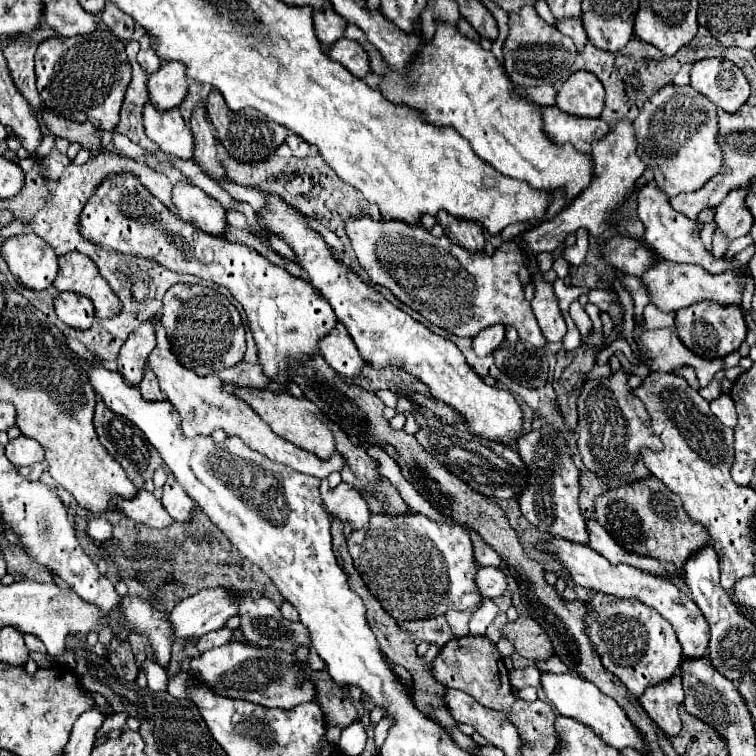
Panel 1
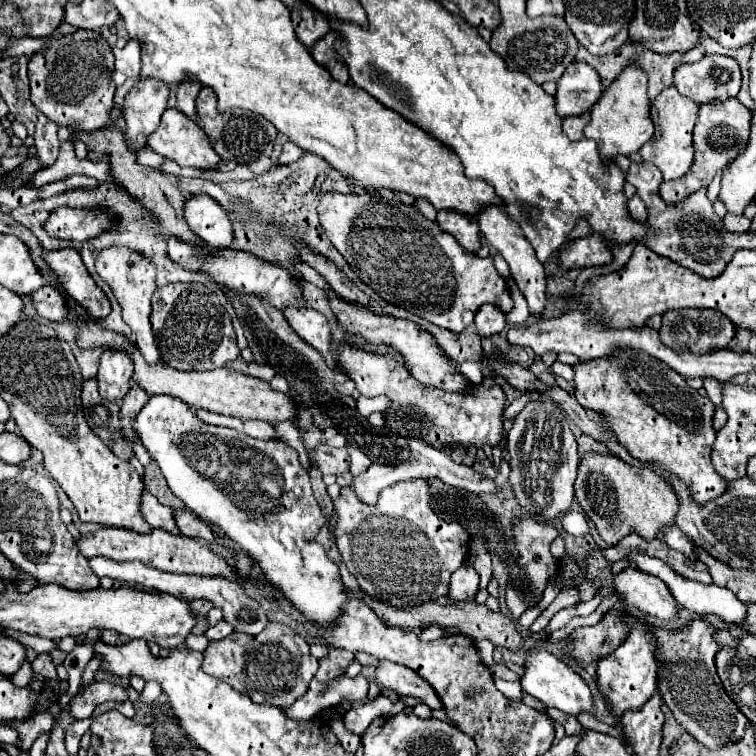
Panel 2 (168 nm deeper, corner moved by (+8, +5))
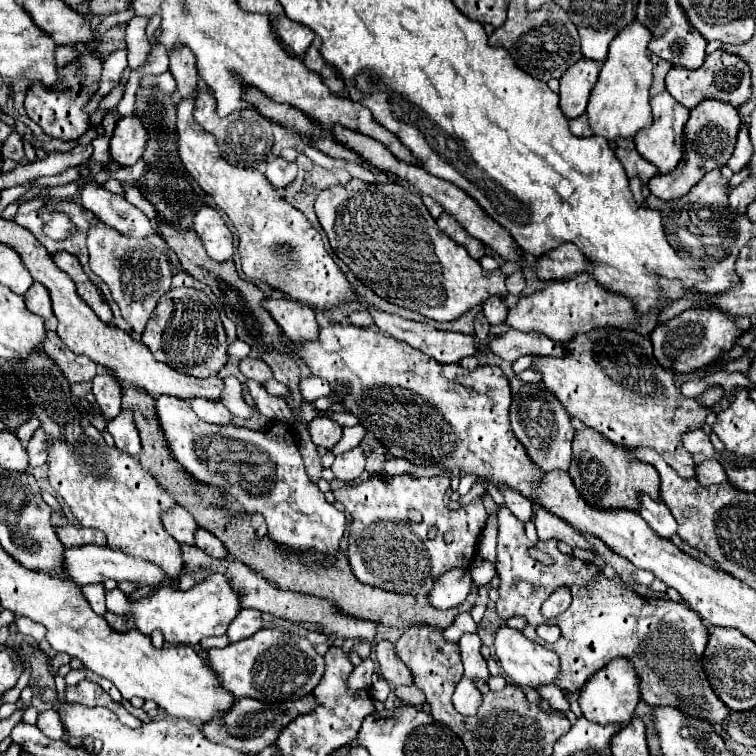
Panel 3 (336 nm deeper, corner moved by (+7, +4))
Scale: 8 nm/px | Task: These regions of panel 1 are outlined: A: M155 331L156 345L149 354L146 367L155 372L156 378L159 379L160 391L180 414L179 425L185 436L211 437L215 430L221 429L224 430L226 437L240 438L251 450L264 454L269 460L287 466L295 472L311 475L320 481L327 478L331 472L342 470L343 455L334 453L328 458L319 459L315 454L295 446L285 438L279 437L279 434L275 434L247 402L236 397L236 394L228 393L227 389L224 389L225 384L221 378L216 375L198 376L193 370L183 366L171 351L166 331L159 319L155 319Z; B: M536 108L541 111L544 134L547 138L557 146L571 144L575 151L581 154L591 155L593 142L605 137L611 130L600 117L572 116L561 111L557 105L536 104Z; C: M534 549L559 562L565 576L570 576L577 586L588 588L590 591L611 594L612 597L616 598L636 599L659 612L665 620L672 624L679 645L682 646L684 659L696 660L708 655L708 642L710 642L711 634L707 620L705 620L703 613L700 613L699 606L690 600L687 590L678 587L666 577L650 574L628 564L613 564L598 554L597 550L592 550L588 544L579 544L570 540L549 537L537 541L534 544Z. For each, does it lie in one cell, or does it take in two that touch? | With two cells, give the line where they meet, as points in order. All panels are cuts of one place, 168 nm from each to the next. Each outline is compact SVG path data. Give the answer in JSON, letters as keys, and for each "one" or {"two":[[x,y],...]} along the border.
{"A":"one","B":"one","C":"one"}

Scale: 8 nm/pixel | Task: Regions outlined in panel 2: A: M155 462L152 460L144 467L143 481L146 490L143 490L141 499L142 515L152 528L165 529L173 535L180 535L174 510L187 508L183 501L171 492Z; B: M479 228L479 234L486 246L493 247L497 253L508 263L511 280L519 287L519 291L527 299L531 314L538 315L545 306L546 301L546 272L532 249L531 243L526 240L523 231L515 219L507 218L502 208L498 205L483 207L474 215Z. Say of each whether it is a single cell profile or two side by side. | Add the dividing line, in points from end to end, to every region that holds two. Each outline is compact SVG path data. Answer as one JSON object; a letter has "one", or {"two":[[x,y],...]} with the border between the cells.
{"A":{"two":[[146,490],[160,502],[174,509]]},"B":"one"}

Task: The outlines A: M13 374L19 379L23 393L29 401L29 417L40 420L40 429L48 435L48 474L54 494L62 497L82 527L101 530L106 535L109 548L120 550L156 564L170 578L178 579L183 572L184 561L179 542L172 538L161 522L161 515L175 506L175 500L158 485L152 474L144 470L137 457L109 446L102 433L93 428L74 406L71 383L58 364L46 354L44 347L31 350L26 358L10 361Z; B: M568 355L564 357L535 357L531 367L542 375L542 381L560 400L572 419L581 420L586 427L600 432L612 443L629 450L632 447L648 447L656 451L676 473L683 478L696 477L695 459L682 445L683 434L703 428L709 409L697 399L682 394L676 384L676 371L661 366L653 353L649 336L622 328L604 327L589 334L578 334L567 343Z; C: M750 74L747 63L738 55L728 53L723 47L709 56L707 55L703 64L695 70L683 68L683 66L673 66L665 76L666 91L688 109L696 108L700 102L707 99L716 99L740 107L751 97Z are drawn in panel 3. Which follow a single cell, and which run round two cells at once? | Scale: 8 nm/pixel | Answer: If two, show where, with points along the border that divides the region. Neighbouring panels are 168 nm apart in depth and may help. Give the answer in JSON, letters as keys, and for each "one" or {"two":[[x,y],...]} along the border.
{"A":"one","B":"one","C":"one"}

